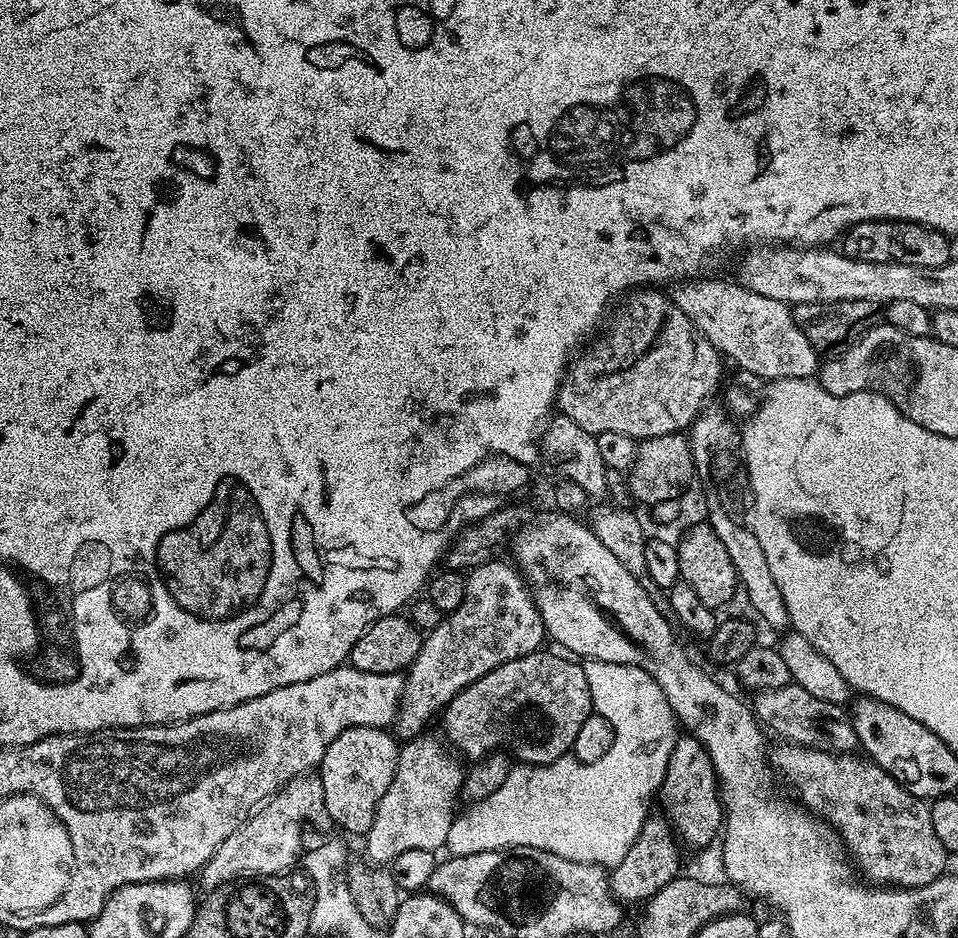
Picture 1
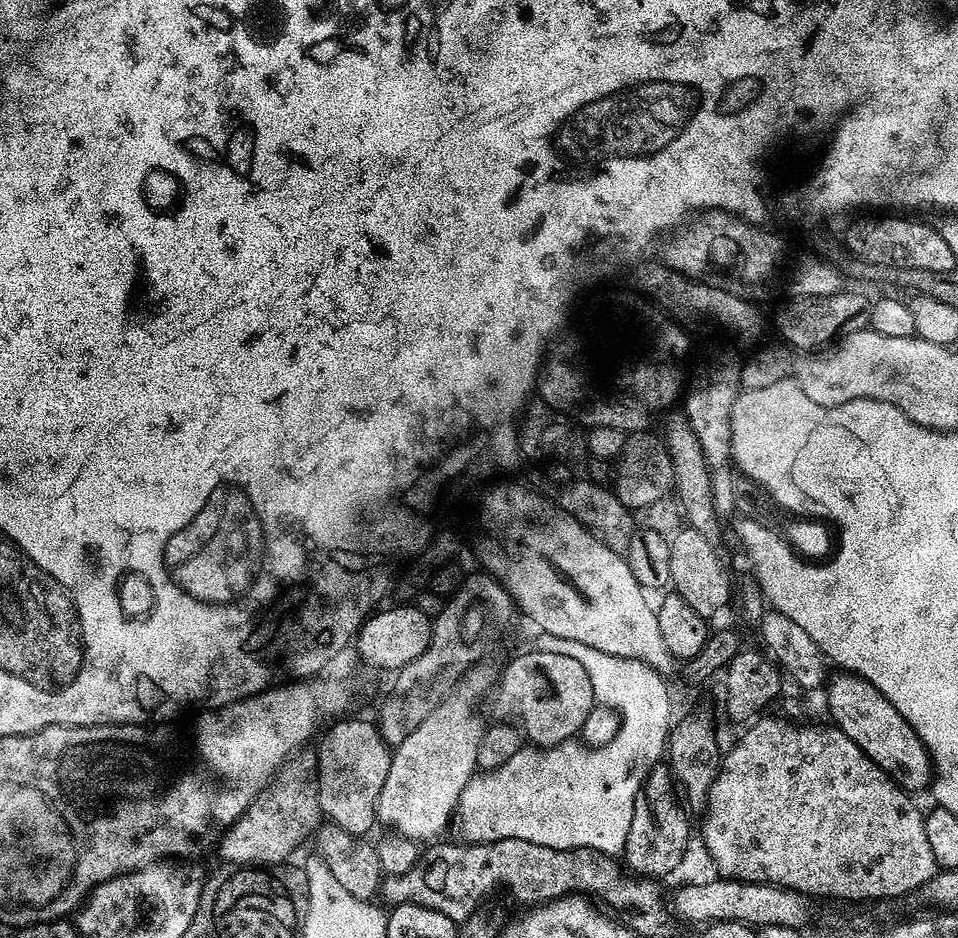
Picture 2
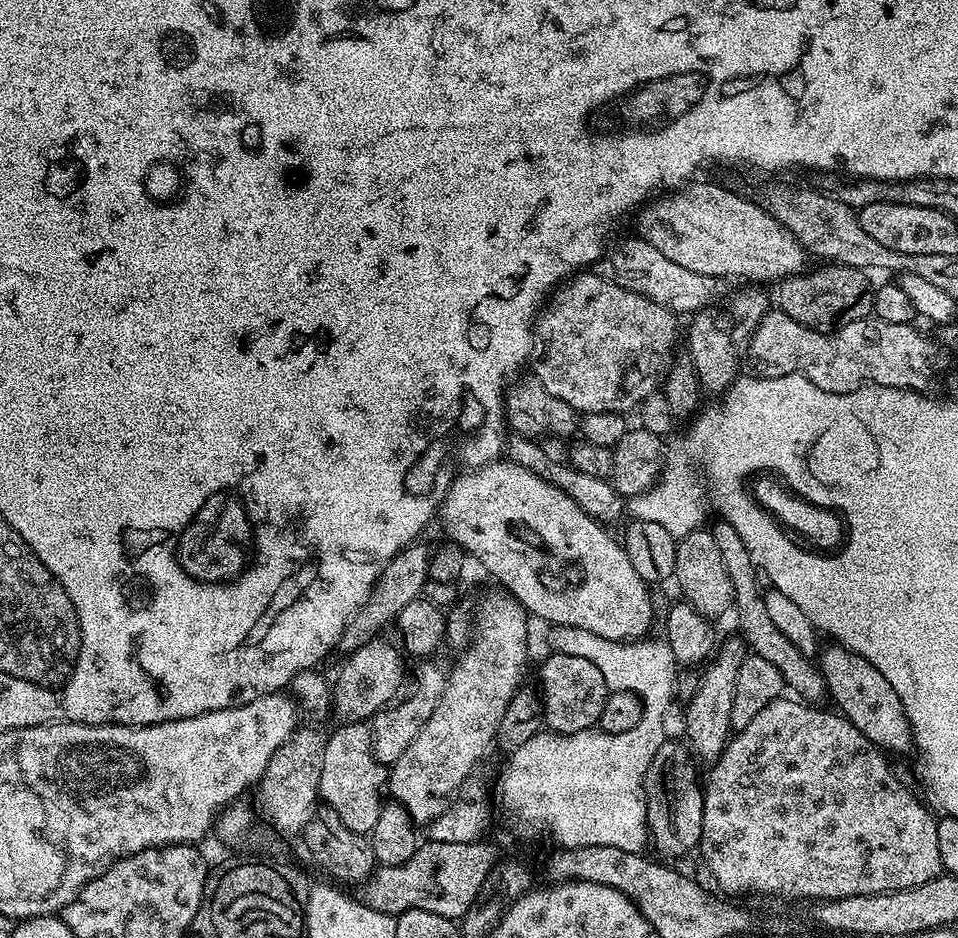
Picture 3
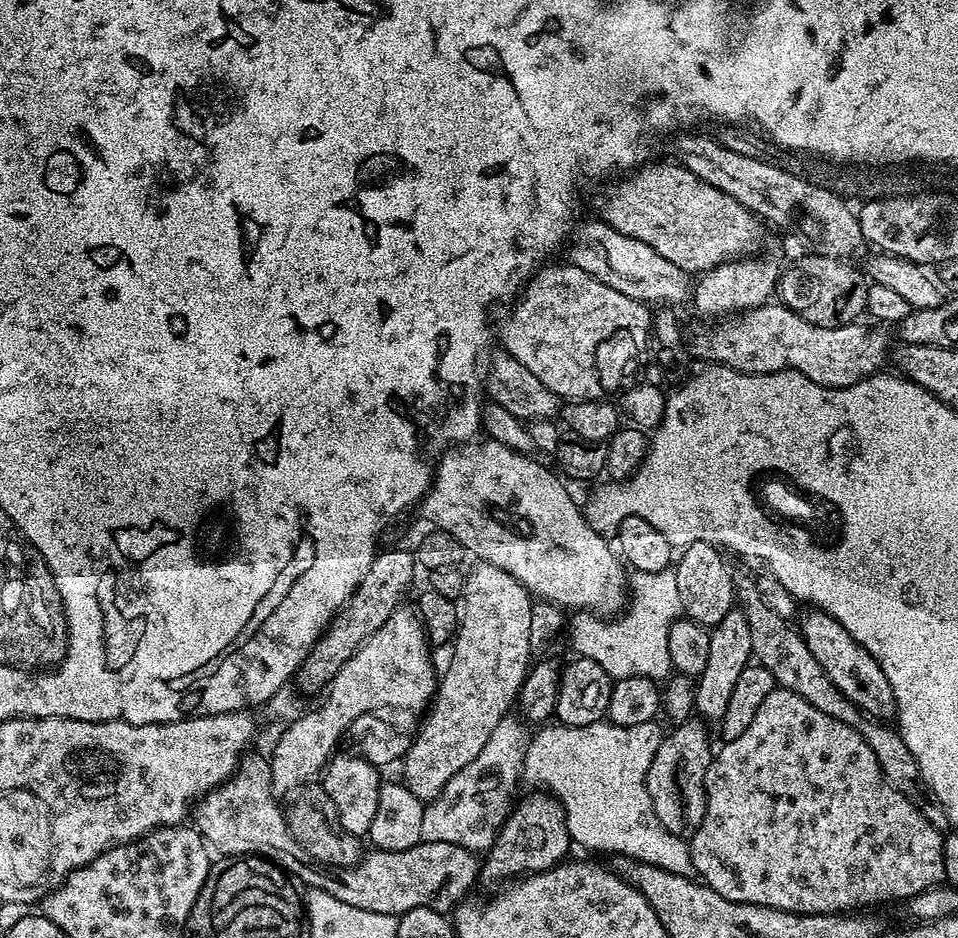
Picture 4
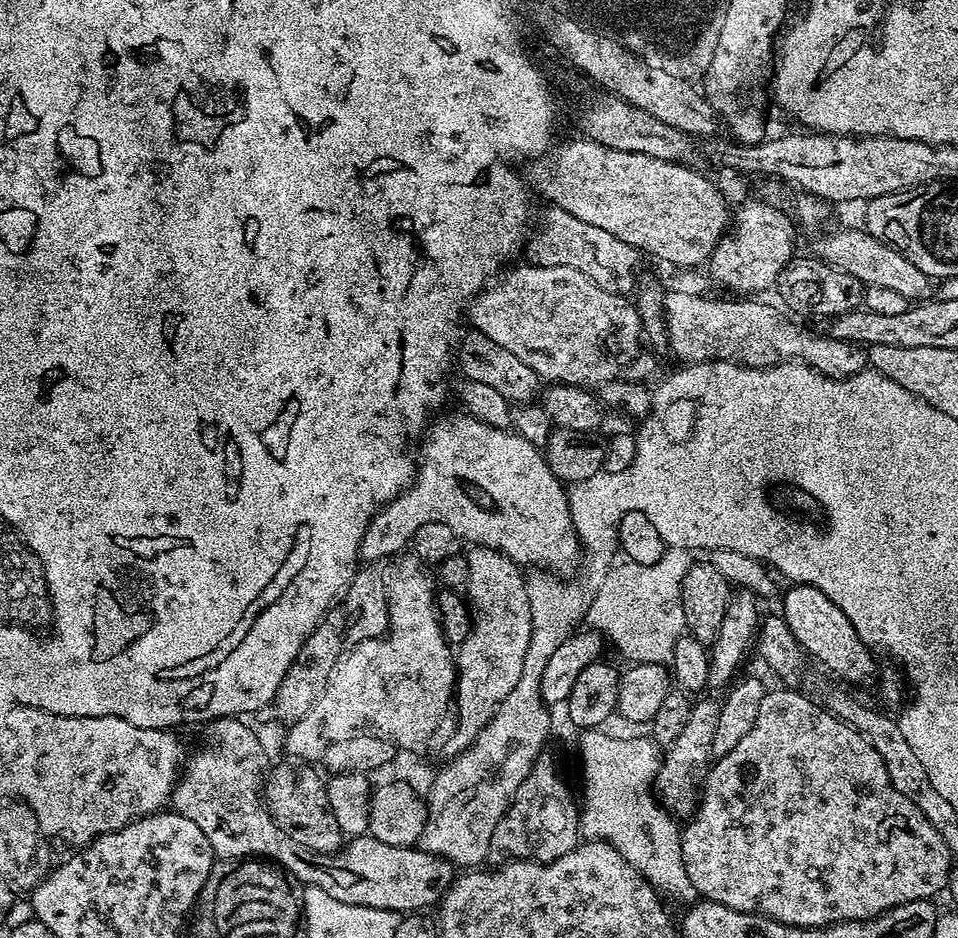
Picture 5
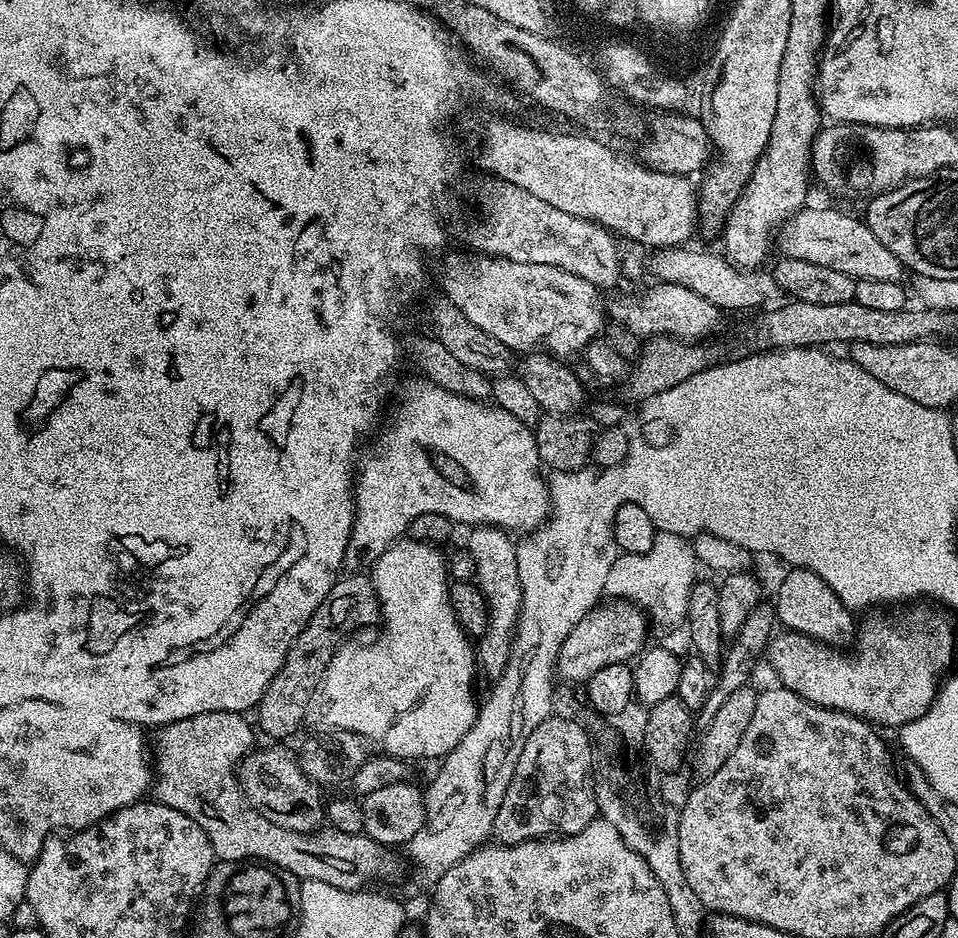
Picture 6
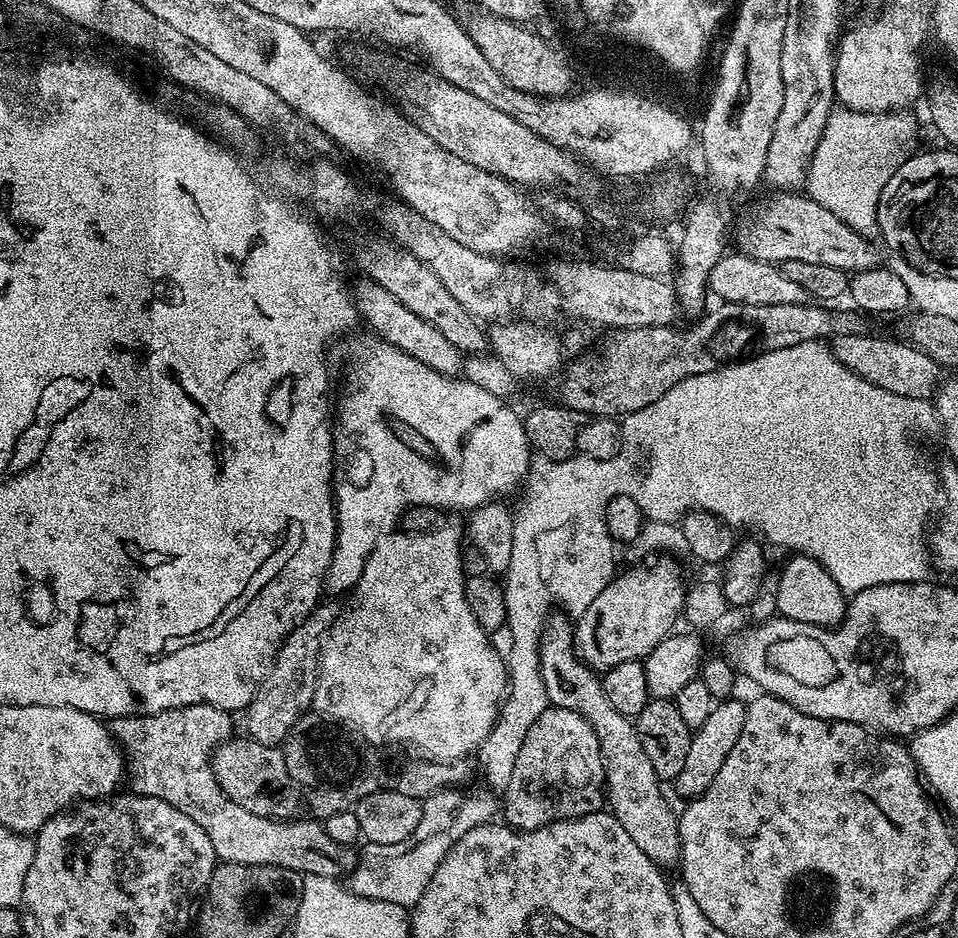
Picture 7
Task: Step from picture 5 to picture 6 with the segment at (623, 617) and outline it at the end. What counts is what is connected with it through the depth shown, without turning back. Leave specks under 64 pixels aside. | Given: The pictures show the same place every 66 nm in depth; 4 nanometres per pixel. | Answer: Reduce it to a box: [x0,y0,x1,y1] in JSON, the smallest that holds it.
[604,532,698,625]

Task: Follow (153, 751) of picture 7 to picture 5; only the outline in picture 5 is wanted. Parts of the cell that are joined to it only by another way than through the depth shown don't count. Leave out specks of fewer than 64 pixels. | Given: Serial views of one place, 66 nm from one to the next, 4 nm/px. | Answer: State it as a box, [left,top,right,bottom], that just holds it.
[171,716,454,914]

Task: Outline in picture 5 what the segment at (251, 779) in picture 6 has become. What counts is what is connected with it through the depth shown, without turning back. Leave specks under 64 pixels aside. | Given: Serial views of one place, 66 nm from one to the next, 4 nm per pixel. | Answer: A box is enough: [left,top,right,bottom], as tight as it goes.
[262,764,346,852]

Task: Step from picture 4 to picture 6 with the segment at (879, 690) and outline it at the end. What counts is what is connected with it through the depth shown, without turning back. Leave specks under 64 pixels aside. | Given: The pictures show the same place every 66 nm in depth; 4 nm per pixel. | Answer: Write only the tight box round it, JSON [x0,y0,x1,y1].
[774,568,858,645]

